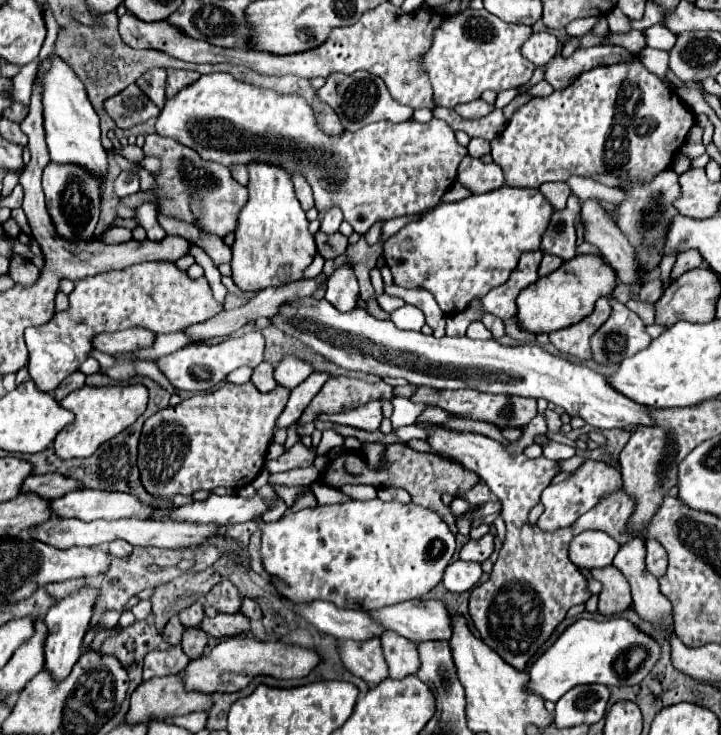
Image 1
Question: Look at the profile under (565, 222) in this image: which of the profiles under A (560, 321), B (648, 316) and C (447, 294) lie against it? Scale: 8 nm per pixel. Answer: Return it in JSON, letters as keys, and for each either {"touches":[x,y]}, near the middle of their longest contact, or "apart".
{"A":{"touches":[569,259]},"B":"apart","C":{"touches":[545,229]}}

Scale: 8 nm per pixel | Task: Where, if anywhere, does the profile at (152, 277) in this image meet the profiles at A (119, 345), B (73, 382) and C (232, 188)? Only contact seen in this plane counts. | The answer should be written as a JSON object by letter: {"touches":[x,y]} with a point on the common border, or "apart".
{"A":{"touches":[121,330]},"B":{"touches":[64,379]},"C":"apart"}

